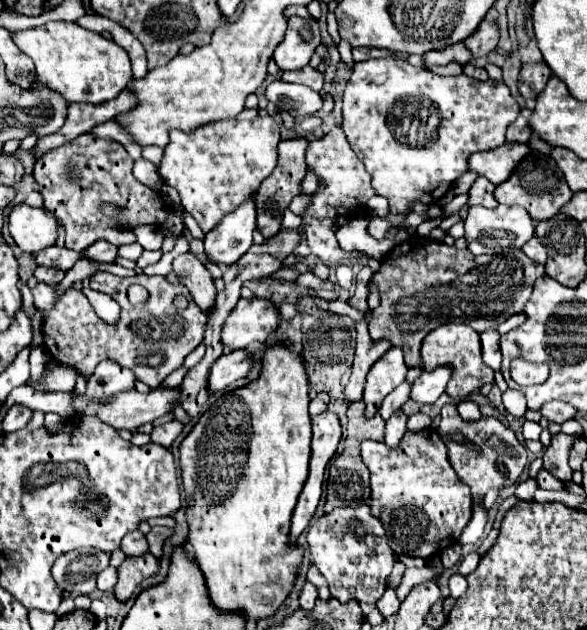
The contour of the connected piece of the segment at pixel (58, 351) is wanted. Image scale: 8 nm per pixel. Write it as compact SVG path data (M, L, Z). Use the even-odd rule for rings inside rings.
M98 271L90 277L90 287L118 301L122 311L116 323L110 325L102 321L82 291L68 289L60 299L56 299L56 285L38 283L32 289L36 309L44 313L44 345L52 353L52 357L62 365L66 355L66 361L76 371L90 375L94 373L100 361L112 359L122 367L132 369L136 379L144 381L146 385L160 385L174 369L178 369L184 363L186 355L194 351L204 339L204 327L208 317L198 309L198 305L194 305L190 291L182 283L170 283L166 277L148 277L144 273L122 279L112 273ZM132 283L140 283L150 289L150 299L146 303L130 305L126 291ZM178 295L188 299L188 307L182 313L174 307L174 297Z

